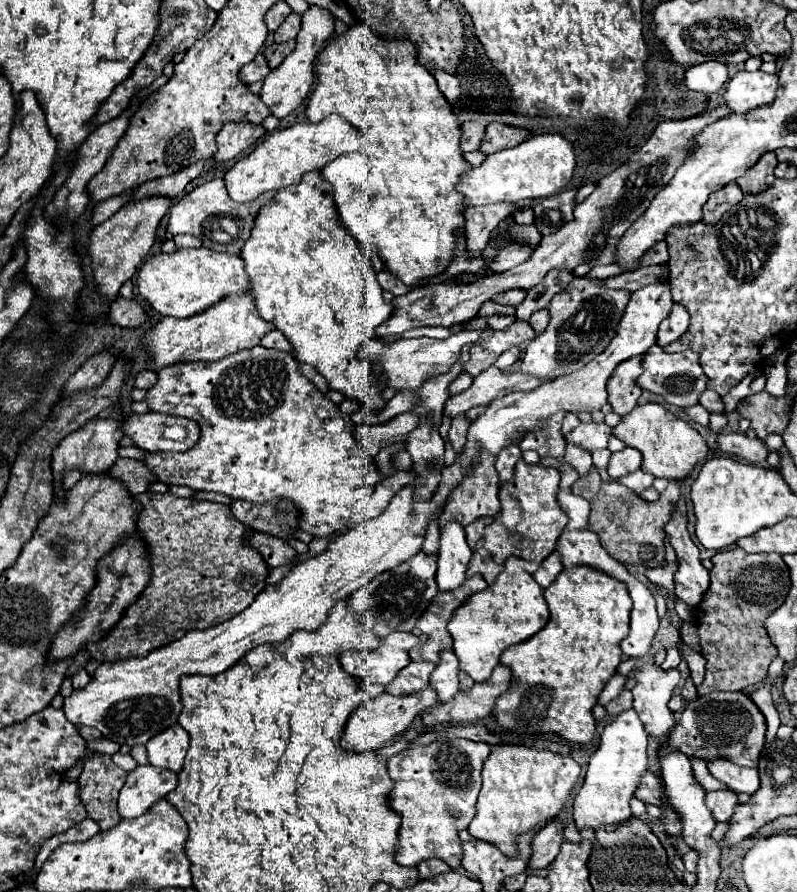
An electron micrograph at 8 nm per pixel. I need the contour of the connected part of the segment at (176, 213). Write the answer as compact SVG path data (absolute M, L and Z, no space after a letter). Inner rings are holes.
M213 179L213 181L207 181L199 187L195 187L191 193L187 193L173 209L171 209L171 217L169 217L169 233L171 235L179 235L179 233L189 233L189 235L195 235L203 241L203 247L207 249L213 249L213 251L227 251L227 253L233 253L237 255L243 247L243 243L249 239L251 235L251 229L255 225L255 217L259 213L259 209L269 201L273 199L275 191L269 191L269 193L263 193L261 197L257 197L255 201L251 203L237 203L229 197L227 189L225 189L225 181L223 179ZM221 219L231 219L235 223L235 231L227 231L225 229L225 223L219 223Z

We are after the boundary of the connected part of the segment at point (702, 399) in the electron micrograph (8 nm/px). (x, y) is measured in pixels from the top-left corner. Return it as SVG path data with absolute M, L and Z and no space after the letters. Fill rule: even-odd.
M705 389L705 391L699 395L699 403L701 403L707 411L723 413L723 401L721 401L721 397L719 397L713 389Z

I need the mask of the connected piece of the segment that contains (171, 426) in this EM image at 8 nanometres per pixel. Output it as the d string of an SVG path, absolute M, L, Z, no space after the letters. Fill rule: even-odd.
M145 413L129 415L123 423L125 435L129 435L137 447L145 451L187 451L199 437L201 429L195 421L167 415L167 413Z

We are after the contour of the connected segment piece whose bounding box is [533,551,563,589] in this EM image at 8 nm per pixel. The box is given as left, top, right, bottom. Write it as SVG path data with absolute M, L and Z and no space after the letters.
M553 551L541 565L539 565L539 569L533 573L533 577L535 577L535 581L545 589L545 587L549 587L555 579L557 579L557 575L563 571L563 565L559 563L559 551Z

